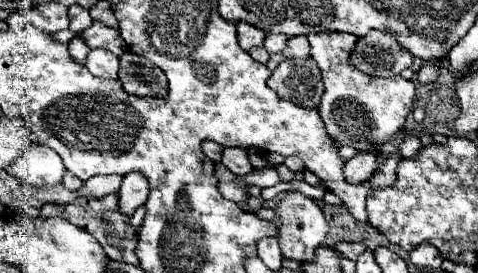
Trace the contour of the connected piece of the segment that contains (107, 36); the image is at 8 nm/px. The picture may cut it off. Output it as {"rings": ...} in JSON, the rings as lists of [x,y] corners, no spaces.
{"rings":[[[94,21],[94,25],[90,29],[82,31],[82,37],[86,39],[86,45],[90,49],[96,49],[96,47],[110,49],[118,57],[126,51],[126,43],[124,43],[120,31],[118,29],[112,29],[112,27],[106,27],[100,21]]]}

